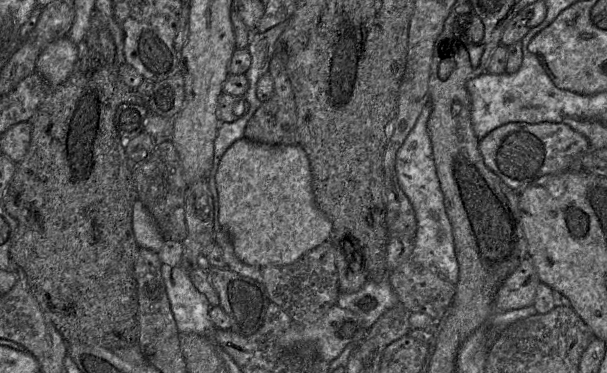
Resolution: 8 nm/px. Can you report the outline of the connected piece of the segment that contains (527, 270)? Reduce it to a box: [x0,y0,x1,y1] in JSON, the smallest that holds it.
[495,258,541,311]

